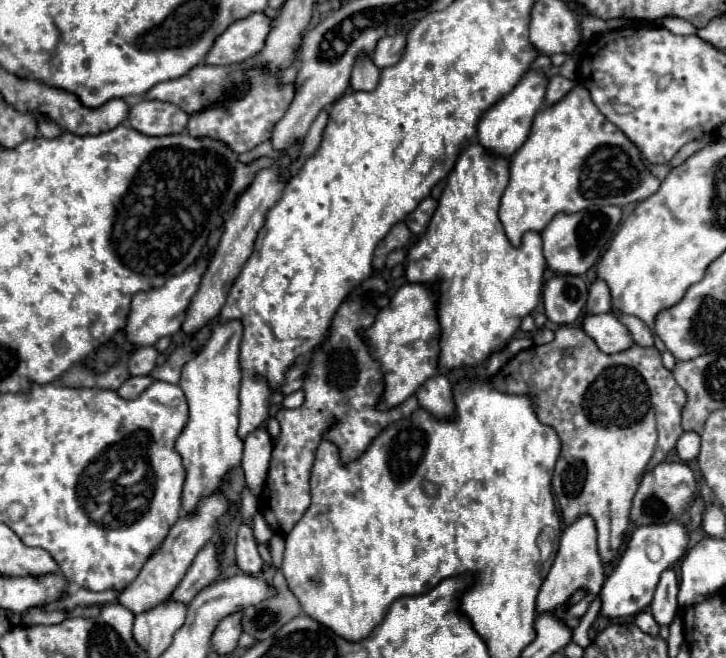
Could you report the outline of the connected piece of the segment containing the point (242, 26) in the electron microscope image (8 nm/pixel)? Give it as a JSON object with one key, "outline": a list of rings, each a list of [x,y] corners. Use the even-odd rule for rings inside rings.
{"outline":[[[254,13],[244,21],[232,23],[212,45],[206,63],[208,65],[234,65],[248,57],[254,57],[264,47],[272,19],[264,13]]]}

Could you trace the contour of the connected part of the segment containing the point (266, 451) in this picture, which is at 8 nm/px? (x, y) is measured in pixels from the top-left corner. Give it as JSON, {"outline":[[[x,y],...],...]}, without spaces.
{"outline":[[[264,427],[254,429],[244,441],[242,467],[246,473],[246,485],[252,489],[254,495],[260,495],[262,485],[266,481],[272,447],[274,447],[272,437],[268,435],[268,431]]]}

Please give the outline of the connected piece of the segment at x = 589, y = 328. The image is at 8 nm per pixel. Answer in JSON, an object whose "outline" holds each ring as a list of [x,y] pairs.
{"outline":[[[584,315],[582,329],[598,343],[604,353],[620,353],[634,345],[628,329],[612,315]]]}

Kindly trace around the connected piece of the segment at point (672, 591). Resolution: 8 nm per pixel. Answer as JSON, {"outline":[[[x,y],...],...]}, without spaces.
{"outline":[[[668,569],[662,573],[660,583],[656,587],[656,593],[654,593],[654,599],[650,603],[652,615],[660,625],[672,623],[672,619],[678,611],[676,595],[678,595],[678,579],[676,579],[676,573],[672,569]]]}

